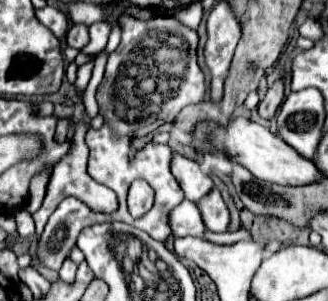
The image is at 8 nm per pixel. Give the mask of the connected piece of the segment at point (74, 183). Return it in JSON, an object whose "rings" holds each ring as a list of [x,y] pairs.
{"rings":[[[77,122],[73,124],[73,134],[69,138],[69,152],[53,166],[53,174],[51,174],[51,180],[49,180],[49,190],[47,190],[47,196],[43,200],[43,206],[33,214],[33,220],[35,220],[35,230],[37,234],[41,234],[41,230],[45,228],[49,216],[53,214],[53,210],[59,206],[59,202],[65,198],[65,196],[77,196],[81,198],[85,204],[91,206],[91,210],[102,213],[112,213],[118,208],[118,201],[116,194],[111,192],[109,188],[97,184],[95,180],[91,180],[87,174],[85,174],[85,166],[87,166],[87,156],[89,156],[89,148],[85,144],[85,132],[87,132],[87,124],[85,122]]]}

